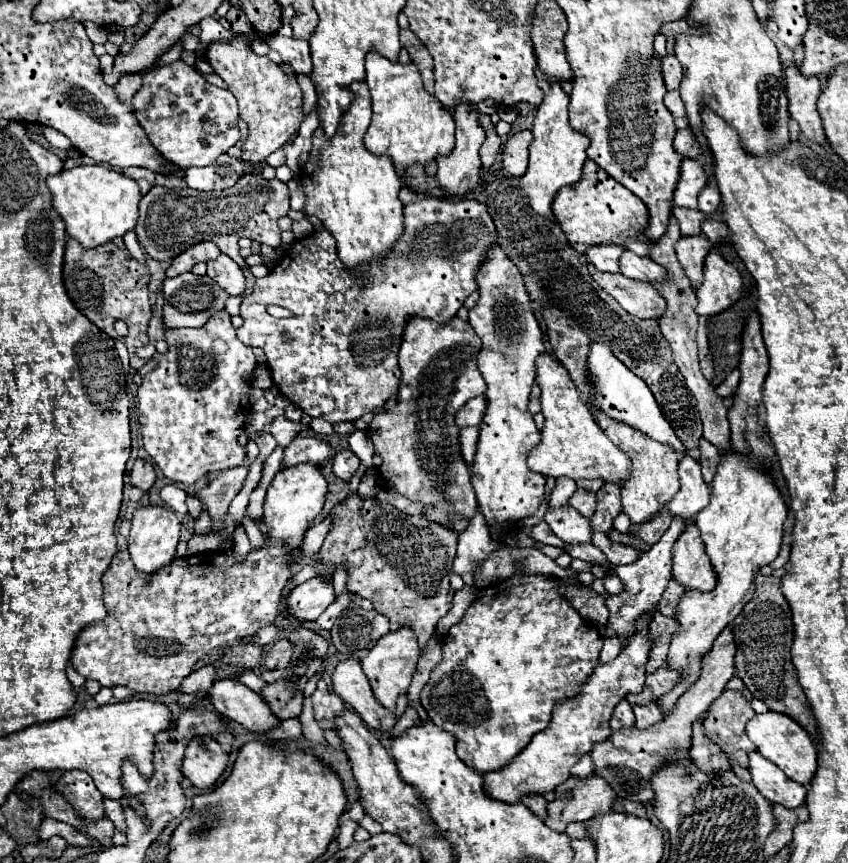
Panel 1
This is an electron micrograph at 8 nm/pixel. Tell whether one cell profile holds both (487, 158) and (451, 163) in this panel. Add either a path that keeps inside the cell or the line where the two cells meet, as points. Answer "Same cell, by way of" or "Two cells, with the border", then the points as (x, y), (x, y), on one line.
Two cells, with the border (479, 113), (480, 124), (486, 133), (485, 142), (479, 151), (483, 165)

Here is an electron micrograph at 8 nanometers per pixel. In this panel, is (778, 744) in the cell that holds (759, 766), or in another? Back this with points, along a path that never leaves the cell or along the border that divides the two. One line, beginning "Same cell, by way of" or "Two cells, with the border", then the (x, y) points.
Two cells, with the border (756, 751), (764, 756), (766, 760), (776, 764), (786, 776), (790, 777), (790, 780), (803, 784), (808, 788)

